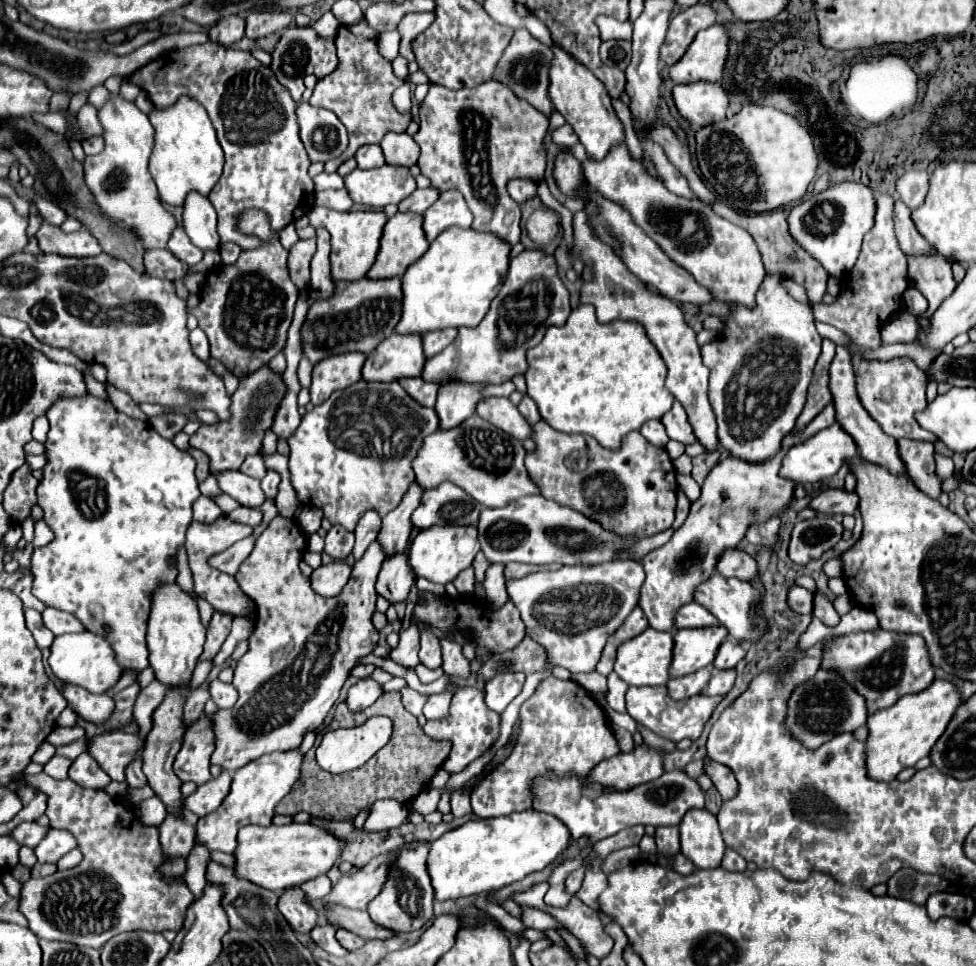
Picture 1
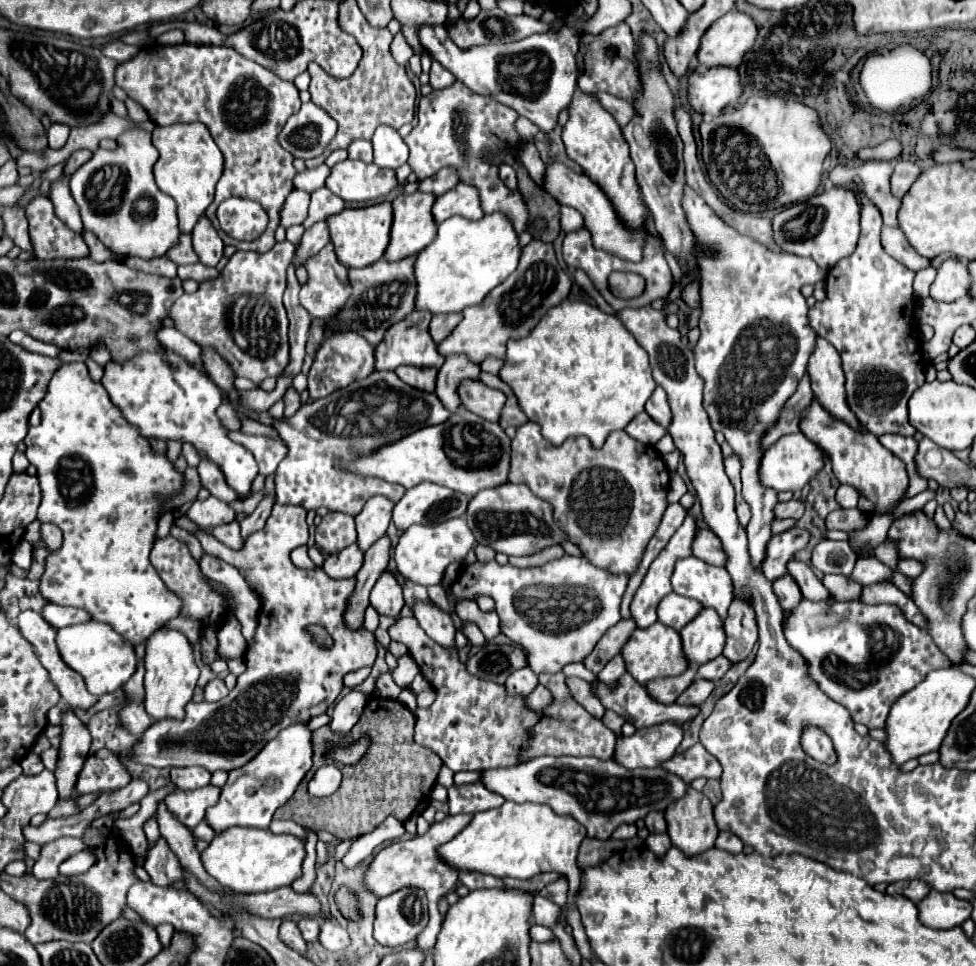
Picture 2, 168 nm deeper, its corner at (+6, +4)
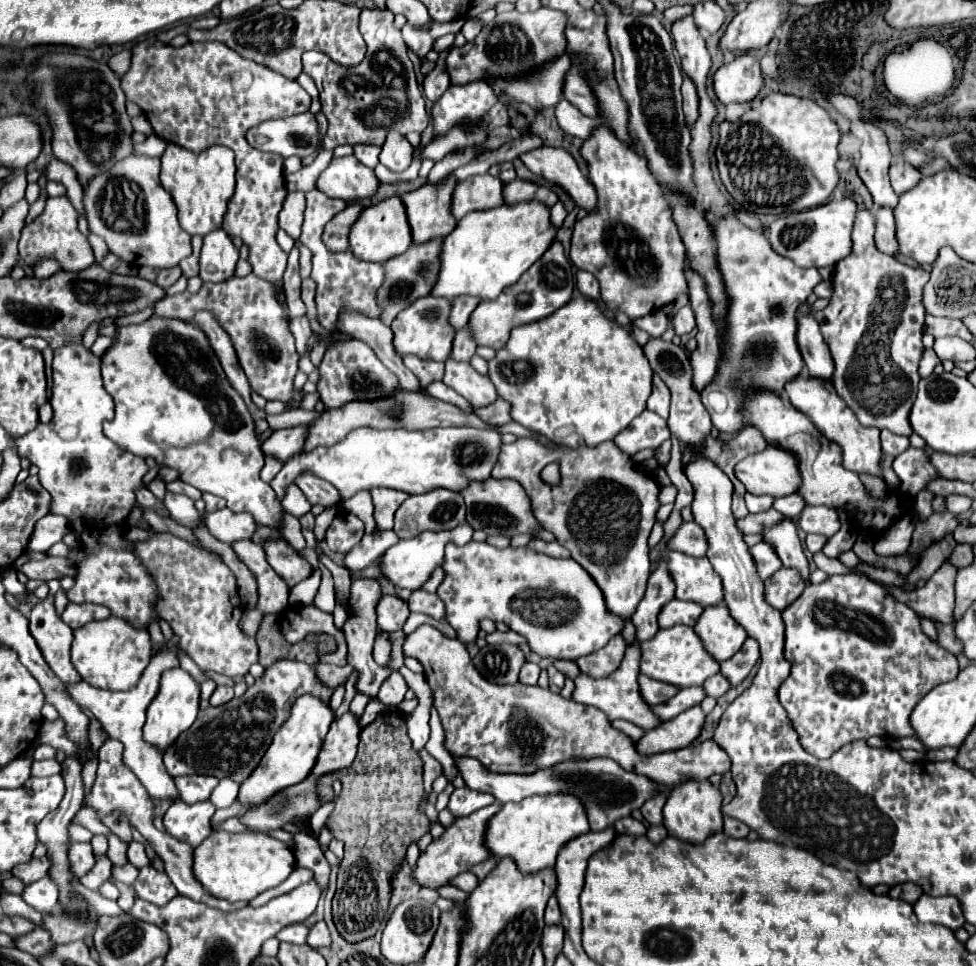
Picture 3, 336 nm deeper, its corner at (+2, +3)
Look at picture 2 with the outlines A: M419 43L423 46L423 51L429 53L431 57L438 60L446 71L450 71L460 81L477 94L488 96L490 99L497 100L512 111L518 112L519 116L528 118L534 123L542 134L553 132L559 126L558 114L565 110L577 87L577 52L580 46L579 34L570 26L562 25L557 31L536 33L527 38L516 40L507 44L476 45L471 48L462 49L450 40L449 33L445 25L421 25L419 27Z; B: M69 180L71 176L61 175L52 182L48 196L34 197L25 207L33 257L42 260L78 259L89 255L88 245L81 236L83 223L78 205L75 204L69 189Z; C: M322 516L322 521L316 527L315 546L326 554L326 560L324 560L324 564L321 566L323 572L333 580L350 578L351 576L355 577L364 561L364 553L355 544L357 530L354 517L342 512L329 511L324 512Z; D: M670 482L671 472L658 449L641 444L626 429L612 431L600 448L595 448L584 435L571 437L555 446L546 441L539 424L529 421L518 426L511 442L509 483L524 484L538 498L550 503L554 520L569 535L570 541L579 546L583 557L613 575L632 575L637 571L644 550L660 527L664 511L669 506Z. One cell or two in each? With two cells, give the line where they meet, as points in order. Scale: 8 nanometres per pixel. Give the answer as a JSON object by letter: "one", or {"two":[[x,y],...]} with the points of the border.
{"A":"one","B":{"two":[[48,196],[53,206],[53,213],[63,223],[80,234]]},"C":{"two":[[354,544],[352,543],[340,551],[326,554]]},"D":"one"}

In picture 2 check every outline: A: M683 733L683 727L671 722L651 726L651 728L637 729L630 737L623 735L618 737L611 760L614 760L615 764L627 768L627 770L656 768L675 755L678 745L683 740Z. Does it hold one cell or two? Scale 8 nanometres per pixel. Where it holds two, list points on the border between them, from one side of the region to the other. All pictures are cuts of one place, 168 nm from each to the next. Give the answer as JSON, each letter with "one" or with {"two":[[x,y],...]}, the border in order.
{"A":"one"}

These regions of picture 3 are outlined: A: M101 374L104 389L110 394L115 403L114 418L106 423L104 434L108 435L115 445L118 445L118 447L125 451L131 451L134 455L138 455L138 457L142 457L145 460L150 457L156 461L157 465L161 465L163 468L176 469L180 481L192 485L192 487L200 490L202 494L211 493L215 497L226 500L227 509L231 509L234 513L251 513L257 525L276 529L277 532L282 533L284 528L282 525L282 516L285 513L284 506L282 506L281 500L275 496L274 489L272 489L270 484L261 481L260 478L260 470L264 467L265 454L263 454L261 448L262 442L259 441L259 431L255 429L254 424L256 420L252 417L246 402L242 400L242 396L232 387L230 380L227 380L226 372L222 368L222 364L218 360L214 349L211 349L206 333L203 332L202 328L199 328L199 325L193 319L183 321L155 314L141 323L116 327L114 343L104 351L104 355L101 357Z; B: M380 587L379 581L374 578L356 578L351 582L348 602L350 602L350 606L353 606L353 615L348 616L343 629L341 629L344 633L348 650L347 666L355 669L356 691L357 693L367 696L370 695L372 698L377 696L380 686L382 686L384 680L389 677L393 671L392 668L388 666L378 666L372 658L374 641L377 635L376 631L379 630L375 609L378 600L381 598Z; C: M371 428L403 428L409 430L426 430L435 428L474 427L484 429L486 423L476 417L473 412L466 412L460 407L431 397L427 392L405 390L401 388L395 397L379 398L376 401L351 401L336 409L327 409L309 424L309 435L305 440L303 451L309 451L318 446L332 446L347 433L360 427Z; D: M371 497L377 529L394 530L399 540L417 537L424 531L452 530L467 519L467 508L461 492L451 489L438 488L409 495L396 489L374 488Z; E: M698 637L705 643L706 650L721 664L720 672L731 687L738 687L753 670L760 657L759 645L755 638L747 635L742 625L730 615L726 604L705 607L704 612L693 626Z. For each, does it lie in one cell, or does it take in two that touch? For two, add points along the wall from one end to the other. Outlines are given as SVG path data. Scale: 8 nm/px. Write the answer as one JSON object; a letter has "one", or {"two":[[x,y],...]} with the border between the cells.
{"A":"one","B":"one","C":"one","D":{"two":[[409,496],[395,511],[393,529]]},"E":{"two":[[749,636],[741,644],[740,648],[721,664]]}}

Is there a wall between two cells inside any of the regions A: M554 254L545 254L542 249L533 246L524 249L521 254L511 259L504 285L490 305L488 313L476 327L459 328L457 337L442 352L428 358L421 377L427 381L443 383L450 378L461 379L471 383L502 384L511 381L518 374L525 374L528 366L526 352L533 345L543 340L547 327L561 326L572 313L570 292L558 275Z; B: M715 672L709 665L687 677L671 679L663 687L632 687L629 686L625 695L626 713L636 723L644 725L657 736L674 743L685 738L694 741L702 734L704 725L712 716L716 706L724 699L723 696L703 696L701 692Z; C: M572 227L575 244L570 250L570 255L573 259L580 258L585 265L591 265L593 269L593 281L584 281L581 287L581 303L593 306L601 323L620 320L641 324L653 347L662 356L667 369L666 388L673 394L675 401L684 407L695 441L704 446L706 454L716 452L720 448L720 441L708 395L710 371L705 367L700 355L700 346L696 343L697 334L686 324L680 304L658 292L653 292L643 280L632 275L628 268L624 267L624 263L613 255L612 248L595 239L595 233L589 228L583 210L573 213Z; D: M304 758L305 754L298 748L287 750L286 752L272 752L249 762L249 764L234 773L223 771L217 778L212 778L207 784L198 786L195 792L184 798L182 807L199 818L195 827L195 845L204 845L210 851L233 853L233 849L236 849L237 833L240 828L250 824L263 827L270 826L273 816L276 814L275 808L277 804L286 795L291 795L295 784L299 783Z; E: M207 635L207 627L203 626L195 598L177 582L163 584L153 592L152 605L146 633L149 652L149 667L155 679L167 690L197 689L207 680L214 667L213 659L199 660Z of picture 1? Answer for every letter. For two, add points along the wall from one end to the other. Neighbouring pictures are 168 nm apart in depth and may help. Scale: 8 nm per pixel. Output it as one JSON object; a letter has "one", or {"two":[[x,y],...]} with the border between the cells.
{"A":"one","B":{"two":[[666,685],[666,691],[674,699],[682,699],[700,694]]},"C":"one","D":{"two":[[233,773],[231,775],[229,791],[219,806],[199,818]]},"E":{"two":[[199,660],[194,667],[194,674],[190,682],[191,689]]}}

